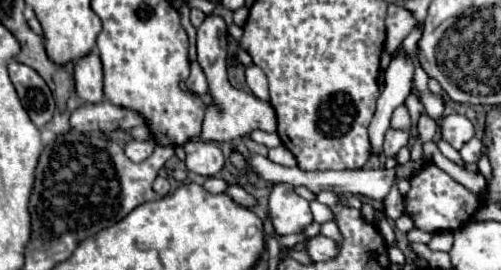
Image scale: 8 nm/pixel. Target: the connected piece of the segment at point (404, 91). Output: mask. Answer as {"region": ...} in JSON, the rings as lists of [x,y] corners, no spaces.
{"region":[[[395,56],[389,68],[385,70],[385,88],[377,100],[377,110],[369,126],[369,138],[375,154],[381,152],[391,112],[399,104],[403,104],[405,98],[411,94],[411,82],[413,82],[413,62],[407,56]]]}

